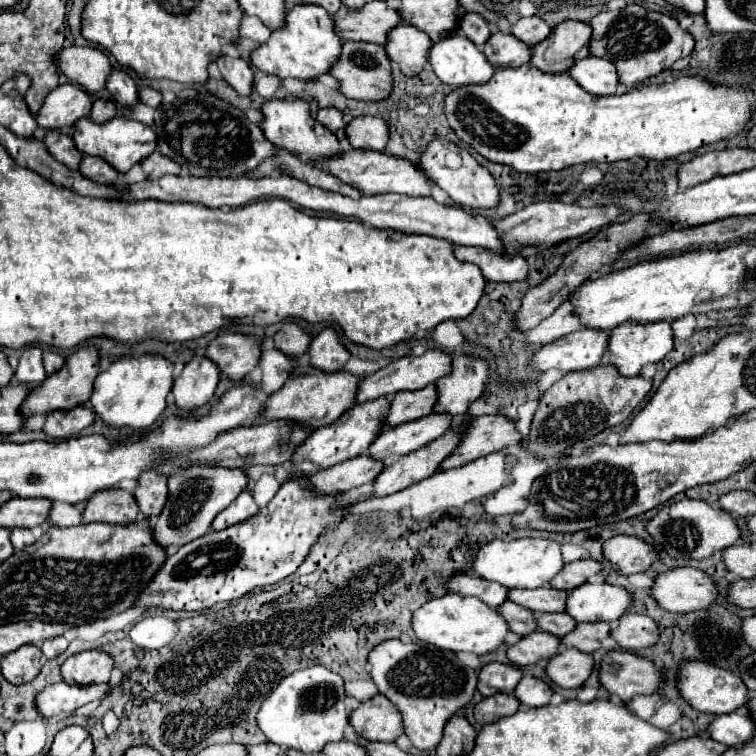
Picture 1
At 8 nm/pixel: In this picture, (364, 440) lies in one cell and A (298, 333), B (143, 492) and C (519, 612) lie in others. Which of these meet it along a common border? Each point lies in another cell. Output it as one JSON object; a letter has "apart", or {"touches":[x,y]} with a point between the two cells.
{"A":"apart","B":"apart","C":"apart"}

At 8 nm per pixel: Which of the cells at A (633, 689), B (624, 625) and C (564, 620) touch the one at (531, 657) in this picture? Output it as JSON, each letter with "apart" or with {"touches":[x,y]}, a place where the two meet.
{"A":"apart","B":"apart","C":{"touches":[548,632]}}

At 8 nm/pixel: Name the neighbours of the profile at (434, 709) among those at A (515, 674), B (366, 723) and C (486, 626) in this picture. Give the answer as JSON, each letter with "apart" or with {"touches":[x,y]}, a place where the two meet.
{"A":{"touches":[476,681]},"B":{"touches":[396,709]},"C":{"touches":[436,646]}}

